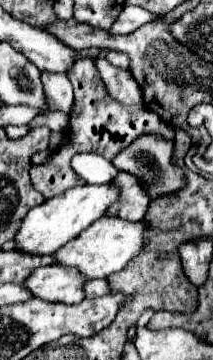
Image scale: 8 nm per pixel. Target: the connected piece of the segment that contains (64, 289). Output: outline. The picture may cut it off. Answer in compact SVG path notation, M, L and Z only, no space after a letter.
M49 265L33 271L25 281L25 287L29 287L31 293L43 301L79 303L85 299L85 283L87 279L75 267Z

